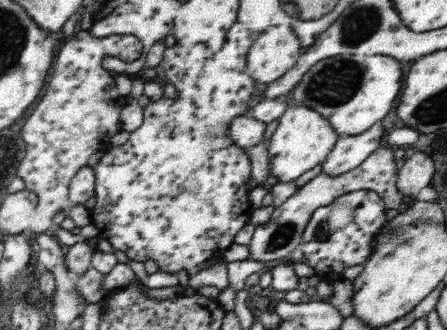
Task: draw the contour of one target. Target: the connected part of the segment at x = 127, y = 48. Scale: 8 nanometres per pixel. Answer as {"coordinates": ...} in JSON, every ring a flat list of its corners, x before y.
{"coordinates":[[81,29,79,32,74,33,74,37,72,37,72,39,67,41,62,46,58,56,53,60,53,67,51,68,48,82,44,87,42,94,34,103,34,105,29,109,28,114,25,116,25,120,21,129,21,134,24,138,24,143,26,144,25,156,24,159,20,161,20,167,18,167,18,171,16,171,16,176,21,177,24,180,26,190,30,190,36,193,36,196,38,196,38,205,36,205,36,211,33,215,33,223,30,225,30,229,33,232,37,232,38,234,40,232,51,232,53,229,52,227,54,227,52,220,59,212,65,213,66,217,68,217,67,210,72,206,69,198,70,180,76,175,76,173,79,172,81,167,84,167,86,163,88,163,88,159,90,159,90,155,92,155,92,153,99,151,103,144,106,144,113,135,116,135,116,133,122,130,120,124,120,116,123,108,122,103,120,103,121,95,120,92,118,92,118,88,116,87,113,73,107,69,104,69,104,66,102,65,102,59,108,55,117,57,121,61,132,62,140,57,142,49,142,42,135,35,109,35,108,37,94,37,92,34,90,34,89,31]]}

